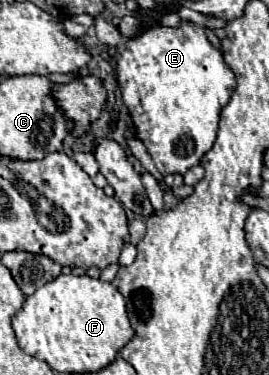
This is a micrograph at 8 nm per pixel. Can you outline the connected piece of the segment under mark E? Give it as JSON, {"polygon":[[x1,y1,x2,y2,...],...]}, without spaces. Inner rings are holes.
{"polygon":[[182,22,178,28,146,28,144,32,126,42,124,50,116,58,116,72,122,100,136,126,136,136,144,142,158,172,162,172,164,176,186,174,192,166,200,164,202,156,212,148,216,140,220,112,228,104,236,88,234,72,224,64,220,50,216,50,208,42,204,28,192,22]]}

